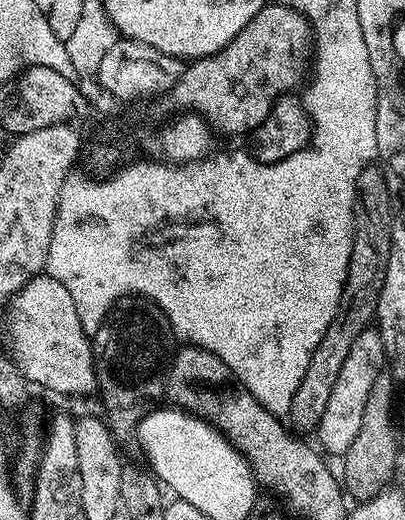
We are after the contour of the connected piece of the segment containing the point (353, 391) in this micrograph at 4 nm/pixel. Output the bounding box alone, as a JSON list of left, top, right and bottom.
[319,329,385,457]

